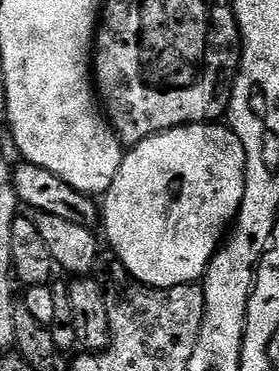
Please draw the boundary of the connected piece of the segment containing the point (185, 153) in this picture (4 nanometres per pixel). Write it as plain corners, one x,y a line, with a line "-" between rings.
225,124
177,126
173,130
164,130
162,134
152,134
151,137
143,139
122,157
119,172
115,176
111,188
103,195
103,227
105,226
105,234
109,237
110,248
117,253
114,254
116,261
125,265
125,271
128,272
130,278
136,278
143,285
153,286
156,290
172,286
187,286
204,279
210,262
217,255
227,231
234,225
237,213
241,211
244,195
245,149
239,136
235,136
233,129

